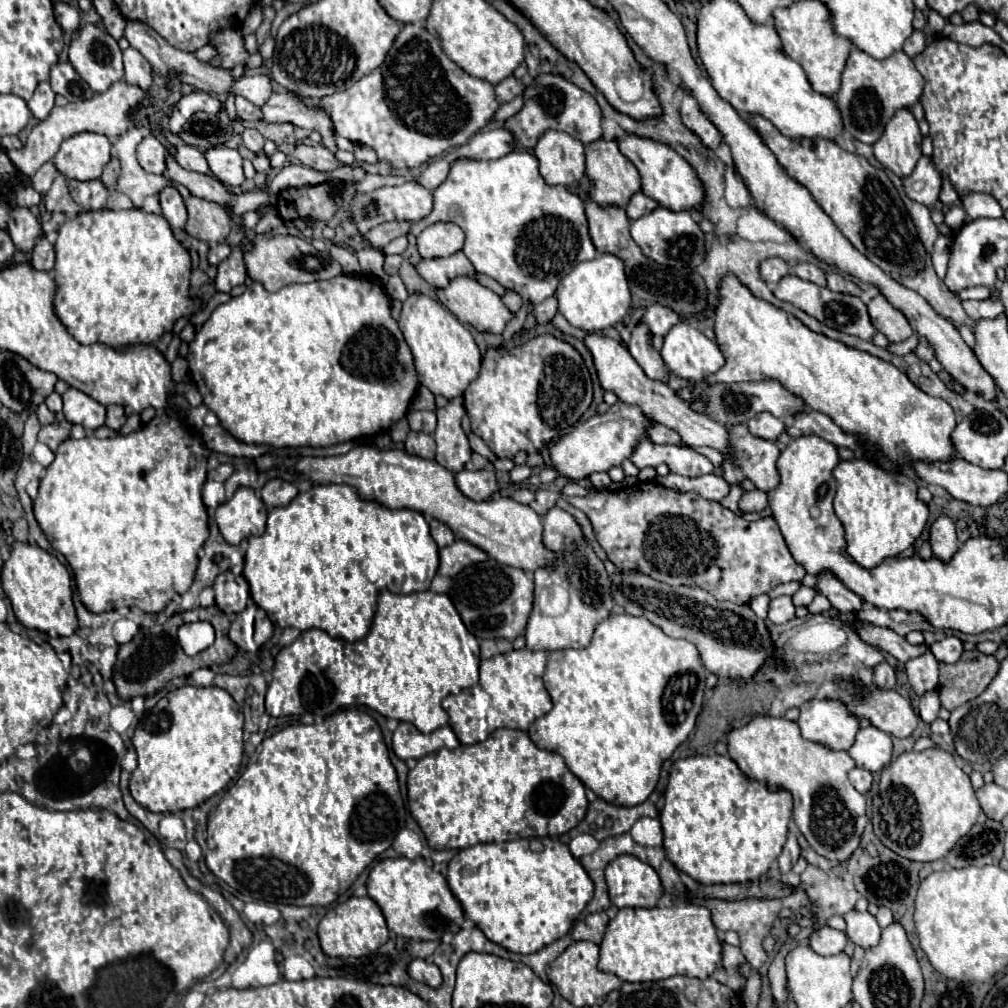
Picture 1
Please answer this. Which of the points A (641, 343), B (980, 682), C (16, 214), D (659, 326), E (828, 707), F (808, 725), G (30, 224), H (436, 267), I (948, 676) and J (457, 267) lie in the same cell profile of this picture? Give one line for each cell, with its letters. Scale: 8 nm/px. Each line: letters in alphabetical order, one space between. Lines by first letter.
A
B I
C G
D
E F
H J

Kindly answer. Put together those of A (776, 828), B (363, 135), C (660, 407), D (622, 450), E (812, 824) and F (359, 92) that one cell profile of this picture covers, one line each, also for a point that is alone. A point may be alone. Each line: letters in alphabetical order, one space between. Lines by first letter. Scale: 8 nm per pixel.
A
B F
C
D
E

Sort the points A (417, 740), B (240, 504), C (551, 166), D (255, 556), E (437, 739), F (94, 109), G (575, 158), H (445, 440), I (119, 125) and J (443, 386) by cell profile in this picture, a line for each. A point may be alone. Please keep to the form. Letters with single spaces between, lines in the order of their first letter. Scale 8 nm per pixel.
A E
B
C G
D
F I
H
J

